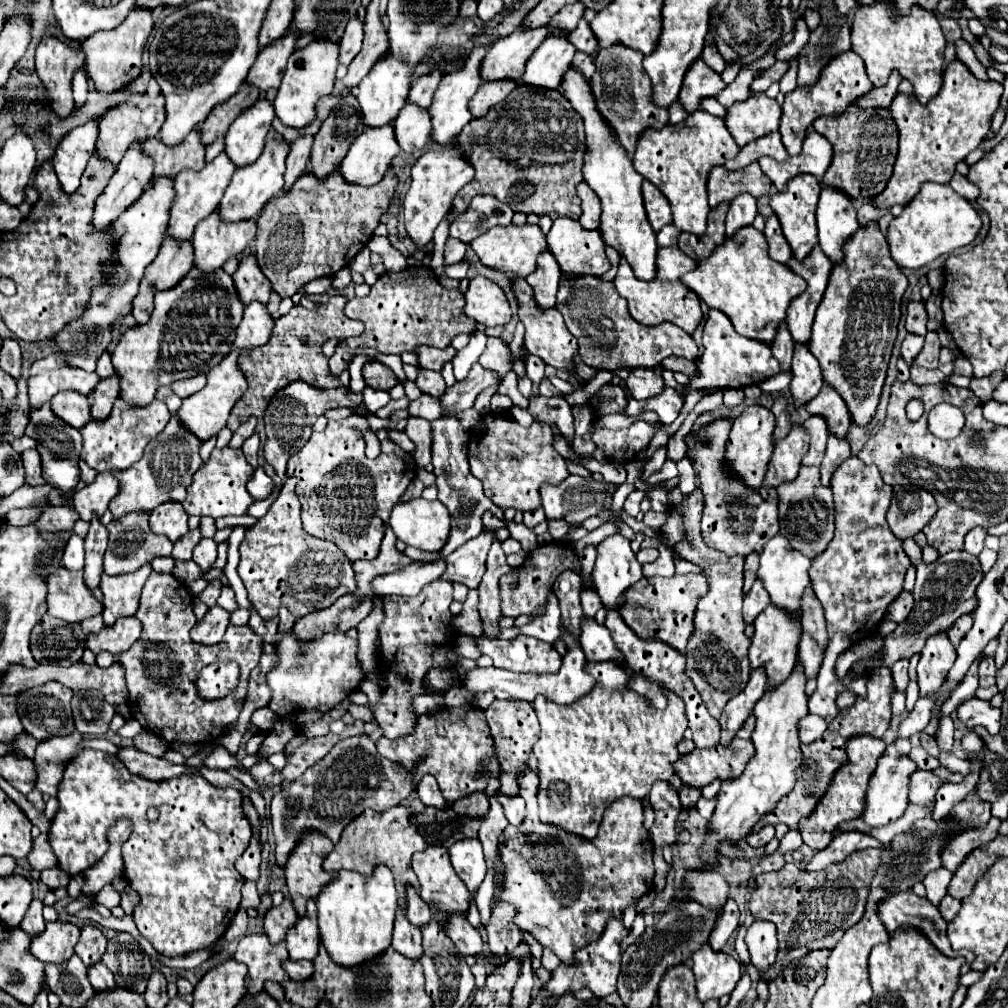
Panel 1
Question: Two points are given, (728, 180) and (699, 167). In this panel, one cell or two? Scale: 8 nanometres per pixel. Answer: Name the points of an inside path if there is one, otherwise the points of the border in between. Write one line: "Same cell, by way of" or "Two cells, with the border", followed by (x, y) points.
Two cells, with the border (711, 208), (708, 201), (707, 192), (708, 177), (710, 176), (710, 173), (712, 172), (712, 169), (714, 167), (724, 166)

